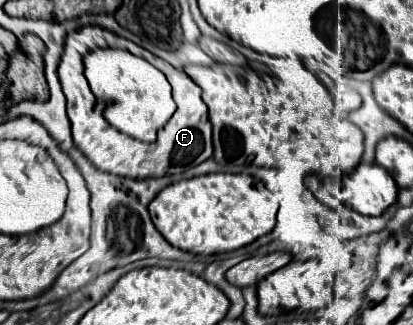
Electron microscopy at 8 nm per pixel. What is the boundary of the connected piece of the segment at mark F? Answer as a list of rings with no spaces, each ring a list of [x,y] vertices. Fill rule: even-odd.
[[[85,26],[73,34],[67,36],[65,42],[65,52],[59,62],[59,80],[63,86],[63,94],[67,98],[67,116],[71,120],[71,132],[73,132],[73,142],[75,146],[91,160],[95,168],[101,172],[141,180],[141,178],[159,178],[159,176],[171,176],[171,174],[181,174],[201,162],[205,162],[213,154],[213,144],[211,144],[211,122],[207,118],[207,106],[201,100],[201,88],[181,70],[173,68],[159,56],[151,54],[149,50],[133,44],[131,40],[125,40],[121,36],[115,36],[107,30],[101,30],[97,26]],[[95,48],[119,48],[119,50],[129,50],[135,56],[145,58],[151,62],[157,70],[161,70],[171,88],[173,88],[173,100],[177,104],[175,114],[171,120],[159,130],[159,138],[155,144],[143,144],[131,136],[121,134],[115,130],[105,118],[101,116],[101,106],[97,104],[97,98],[93,98],[93,92],[89,90],[89,82],[83,74],[83,56],[89,50]]]

